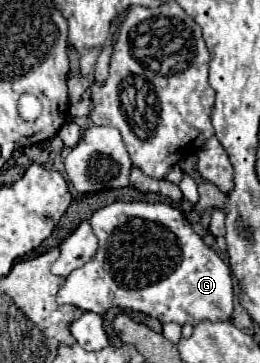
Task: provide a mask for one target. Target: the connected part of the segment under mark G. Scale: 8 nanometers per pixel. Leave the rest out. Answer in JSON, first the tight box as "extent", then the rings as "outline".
{"extent":[58,202,232,326],"outline":[[[114,202],[100,208],[90,218],[98,238],[96,256],[82,268],[74,270],[58,292],[62,304],[74,304],[80,310],[106,314],[110,308],[134,310],[158,318],[162,324],[178,322],[196,326],[202,320],[222,322],[232,316],[232,276],[224,260],[208,248],[202,238],[186,224],[182,212],[170,204],[148,202]]]}

